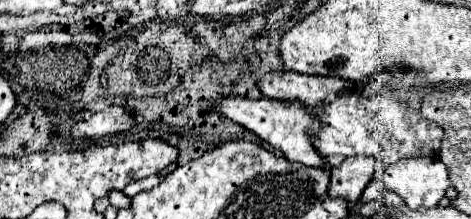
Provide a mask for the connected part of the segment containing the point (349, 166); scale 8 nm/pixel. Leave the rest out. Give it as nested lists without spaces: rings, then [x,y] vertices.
[[[354,155],[346,157],[338,167],[330,171],[330,187],[328,195],[342,197],[350,203],[356,203],[366,189],[366,185],[372,181],[376,173],[378,161],[368,155]]]

